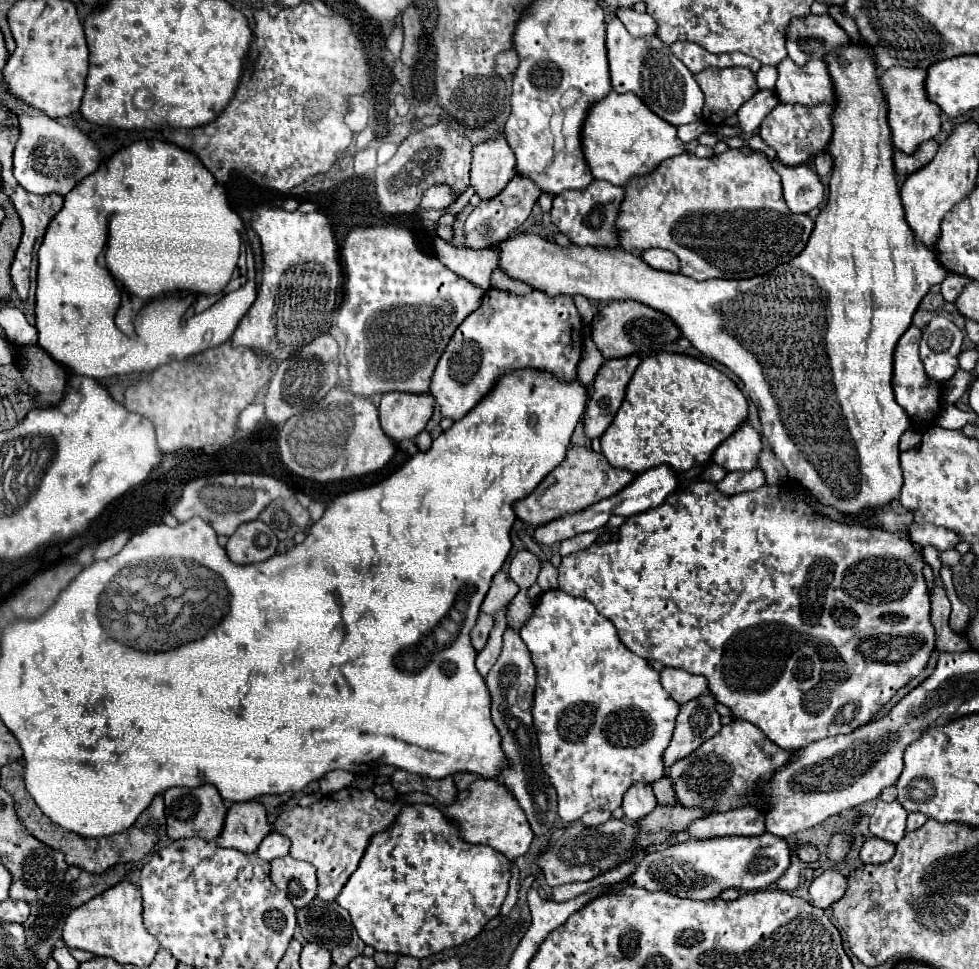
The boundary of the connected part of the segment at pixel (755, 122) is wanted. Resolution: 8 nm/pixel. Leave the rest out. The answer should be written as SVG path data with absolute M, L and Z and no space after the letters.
M760 89L754 93L752 99L746 101L746 105L742 105L742 109L738 111L738 119L740 119L740 131L744 135L750 135L754 133L762 119L778 105L778 95L774 89Z

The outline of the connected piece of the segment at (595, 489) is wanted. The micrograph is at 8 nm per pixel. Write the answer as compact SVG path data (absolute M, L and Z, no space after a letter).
M570 447L566 453L566 459L526 499L520 499L518 503L514 503L514 511L516 511L516 517L526 525L538 527L538 523L548 523L566 513L582 511L588 505L594 505L606 497L616 495L632 479L634 475L630 475L630 471L612 467L604 455L594 453L592 449L586 449L586 447Z

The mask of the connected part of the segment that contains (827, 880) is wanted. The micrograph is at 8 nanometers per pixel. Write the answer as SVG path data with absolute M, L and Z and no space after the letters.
M836 869L824 871L822 875L814 877L808 887L810 903L818 909L832 907L838 899L842 899L844 891L846 891L846 877Z

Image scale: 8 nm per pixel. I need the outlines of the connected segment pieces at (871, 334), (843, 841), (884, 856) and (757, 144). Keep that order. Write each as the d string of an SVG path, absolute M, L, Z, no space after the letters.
M860 37L856 43L850 39L848 45L838 47L830 51L824 57L828 65L828 73L834 85L834 111L830 115L832 121L832 137L828 143L828 153L832 155L832 175L830 175L830 189L828 189L828 203L820 211L820 215L814 221L814 231L804 247L804 251L790 263L776 267L774 271L766 275L758 275L754 279L744 279L744 281L728 281L728 279L710 279L710 281L696 281L688 279L682 273L664 273L656 271L650 265L646 265L638 255L628 253L624 249L606 249L606 247L578 247L578 245L568 245L562 247L554 241L548 241L536 233L520 233L516 237L508 237L496 245L498 253L498 267L512 279L528 283L532 289L546 293L548 297L558 297L558 295L584 295L586 299L594 301L622 301L622 299L634 299L634 301L644 301L646 305L666 311L670 315L684 337L692 341L692 345L704 353L706 357L720 361L722 365L730 367L744 383L750 399L758 405L760 411L760 421L762 421L762 435L768 441L768 445L774 449L776 457L784 463L788 469L788 477L802 483L808 491L814 495L820 495L822 501L826 501L828 507L838 509L840 513L858 513L862 509L880 509L882 505L898 499L900 489L902 489L902 471L900 471L900 449L898 441L900 435L910 427L910 417L906 417L904 409L896 403L894 391L892 391L892 361L894 361L894 347L898 343L898 337L910 327L912 315L918 309L922 297L928 293L928 289L936 283L942 283L946 277L944 267L934 259L934 251L928 249L924 243L918 243L914 237L914 231L904 219L904 207L900 203L898 195L898 185L894 179L894 149L892 149L892 139L890 139L890 127L888 127L888 109L886 109L886 95L882 87L878 85L878 75L876 75L876 59L868 47L868 43Z
M836 833L830 841L830 847L828 847L828 857L832 861L832 865L836 865L838 861L844 859L844 855L850 851L850 837L842 835L842 833Z
M870 837L862 849L860 849L860 859L864 863L886 863L896 851L894 843L886 843L884 839L878 837Z
M755 134L754 136L752 136L747 143L748 146L753 150L762 151L766 153L766 155L771 159L776 158L776 152L774 151L774 149L766 145L759 134Z

